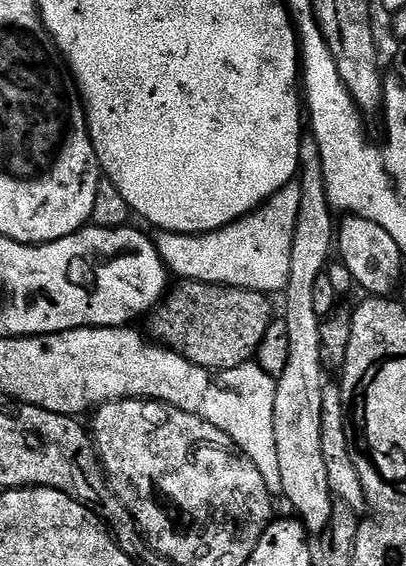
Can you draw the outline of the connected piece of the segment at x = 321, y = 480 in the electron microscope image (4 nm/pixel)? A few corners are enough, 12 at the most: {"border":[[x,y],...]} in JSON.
{"border":[[302,138],[276,376],[281,495],[310,536],[334,502],[323,462],[322,315],[333,251],[319,145]]}

